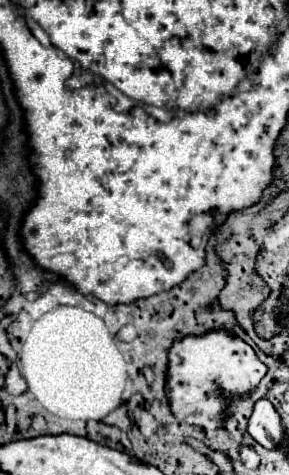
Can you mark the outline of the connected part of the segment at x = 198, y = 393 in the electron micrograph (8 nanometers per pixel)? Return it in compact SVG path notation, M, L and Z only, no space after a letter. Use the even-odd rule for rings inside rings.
M214 330L204 336L188 336L180 342L174 342L170 354L168 370L168 400L180 422L202 428L220 428L216 414L224 410L224 398L216 398L216 386L224 394L242 394L260 382L266 374L266 366L256 358L254 350L238 338L232 338L226 330Z

